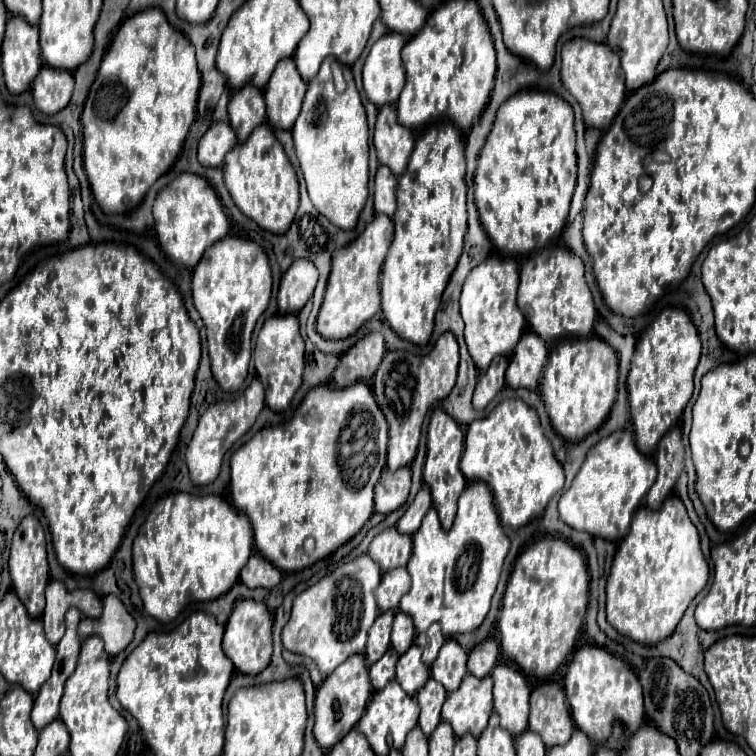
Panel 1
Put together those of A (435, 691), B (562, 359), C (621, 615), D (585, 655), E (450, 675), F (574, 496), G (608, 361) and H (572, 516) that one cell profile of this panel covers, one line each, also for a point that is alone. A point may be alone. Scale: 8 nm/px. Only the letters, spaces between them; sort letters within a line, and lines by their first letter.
A
B G
C
D
E
F H

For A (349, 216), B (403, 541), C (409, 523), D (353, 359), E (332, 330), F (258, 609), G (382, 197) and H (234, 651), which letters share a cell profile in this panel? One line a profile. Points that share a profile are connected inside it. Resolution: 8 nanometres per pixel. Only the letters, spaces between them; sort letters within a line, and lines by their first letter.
A
B
C
D
E
F H
G

